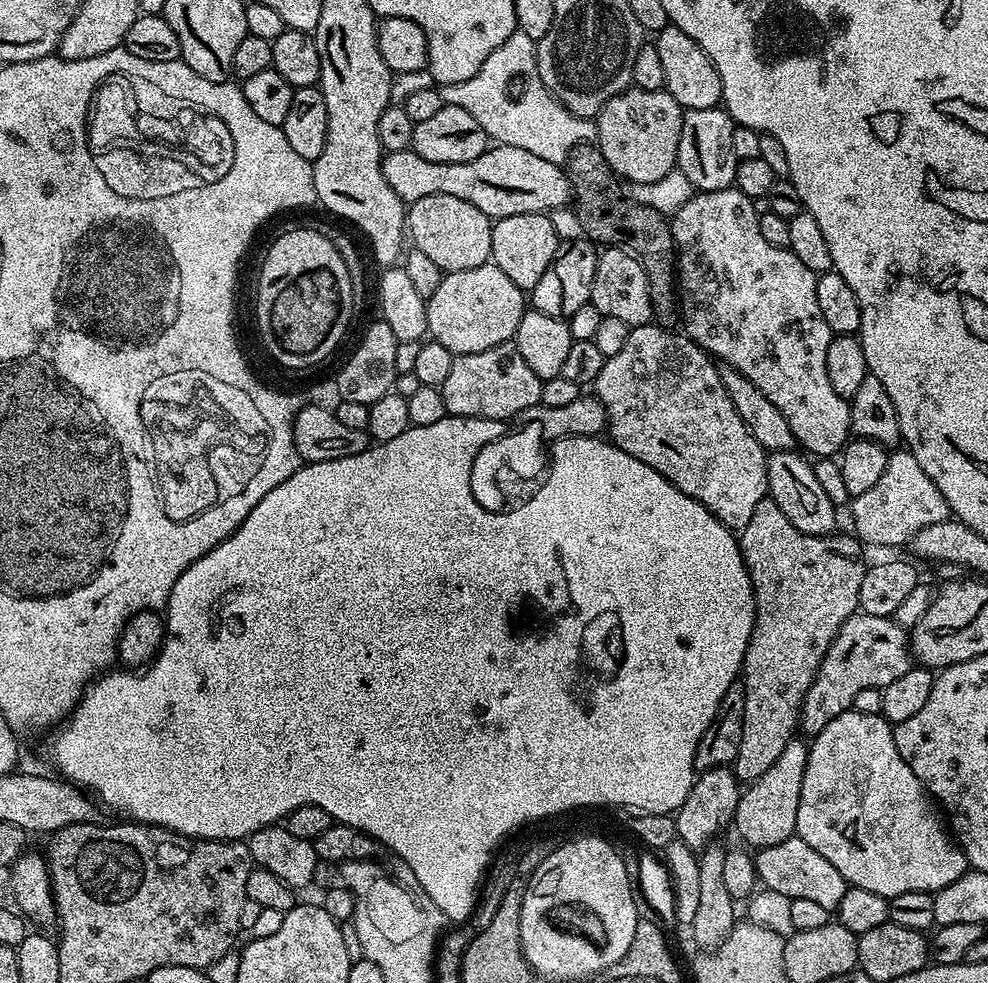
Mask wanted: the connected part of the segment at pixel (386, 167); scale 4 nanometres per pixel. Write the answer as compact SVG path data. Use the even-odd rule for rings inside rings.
M509 144L489 147L487 152L474 158L474 162L426 162L417 152L398 150L387 153L380 165L386 182L390 182L390 190L394 190L400 200L411 202L434 194L450 194L462 198L462 202L470 202L470 206L478 206L478 210L493 221L514 214L551 214L565 207L572 196L567 171L561 165L546 162L546 158L530 154L530 150L518 150L518 146Z

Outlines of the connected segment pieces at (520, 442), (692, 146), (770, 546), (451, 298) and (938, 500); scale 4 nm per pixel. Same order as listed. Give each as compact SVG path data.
M530 423L518 430L506 432L476 455L471 470L471 492L483 509L503 511L510 503L531 499L547 476L550 460L542 428L537 423Z
M723 107L685 111L682 138L678 138L676 168L690 178L696 192L713 192L735 185L738 161L734 154L733 127L734 121Z
M770 498L758 502L750 522L739 529L740 553L750 574L756 603L756 617L742 669L746 710L742 718L742 746L738 746L734 765L736 779L741 782L762 778L762 774L778 762L778 754L782 754L797 735L806 690L810 690L818 666L826 650L830 650L830 642L834 642L842 622L857 611L860 602L858 590L862 586L866 559L860 553L862 544L855 535L840 535L802 534L802 530L798 530L798 526L794 526L794 522L790 522Z
M489 262L474 270L445 274L442 282L438 282L438 290L427 297L426 303L428 336L456 356L465 356L509 343L515 337L518 322L526 311L526 292L514 286L496 264Z
M907 450L893 451L889 455L886 470L882 470L882 478L878 478L878 483L870 486L866 494L858 494L851 501L851 508L855 535L865 545L877 544L880 548L907 545L914 534L918 534L918 530L941 524L950 516L946 498L942 498L938 486L930 482L926 470L918 466L918 458L914 458L914 454Z

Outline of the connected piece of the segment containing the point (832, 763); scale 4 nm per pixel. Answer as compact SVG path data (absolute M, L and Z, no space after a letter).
M853 710L843 712L838 714L838 718L831 720L820 733L811 737L808 744L806 774L802 778L802 794L798 802L796 835L802 842L806 842L806 846L818 850L818 854L822 854L822 858L826 858L826 862L830 862L830 866L834 866L834 870L838 870L838 874L842 874L844 881L851 887L870 890L873 894L882 894L889 898L898 894L906 894L910 890L922 890L935 894L938 890L950 886L950 882L962 878L962 874L970 868L960 845L956 843L951 831L946 827L937 805L925 792L924 783L917 778L914 770L910 770L910 766L906 766L902 754L898 754L898 746L894 742L893 725L889 724L880 714L860 713Z

